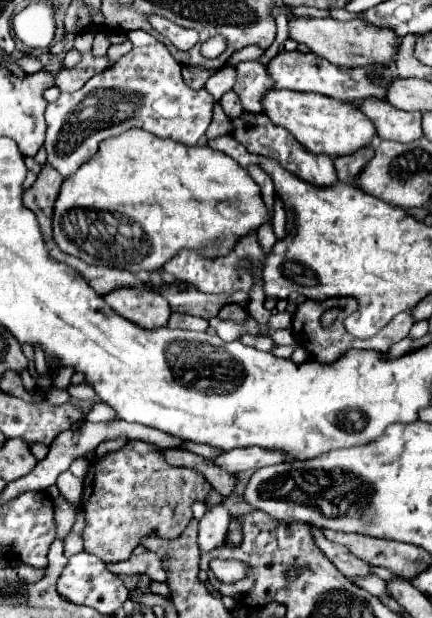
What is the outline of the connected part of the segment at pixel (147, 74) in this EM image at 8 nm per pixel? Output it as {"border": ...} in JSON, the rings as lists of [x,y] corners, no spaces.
{"border":[[[132,30],[126,36],[134,46],[126,56],[110,70],[90,78],[82,90],[60,94],[60,98],[46,108],[46,164],[64,180],[98,152],[102,140],[130,128],[140,128],[158,138],[172,138],[186,146],[194,146],[212,122],[212,94],[205,88],[192,90],[184,84],[180,64],[166,46],[144,30]]]}

